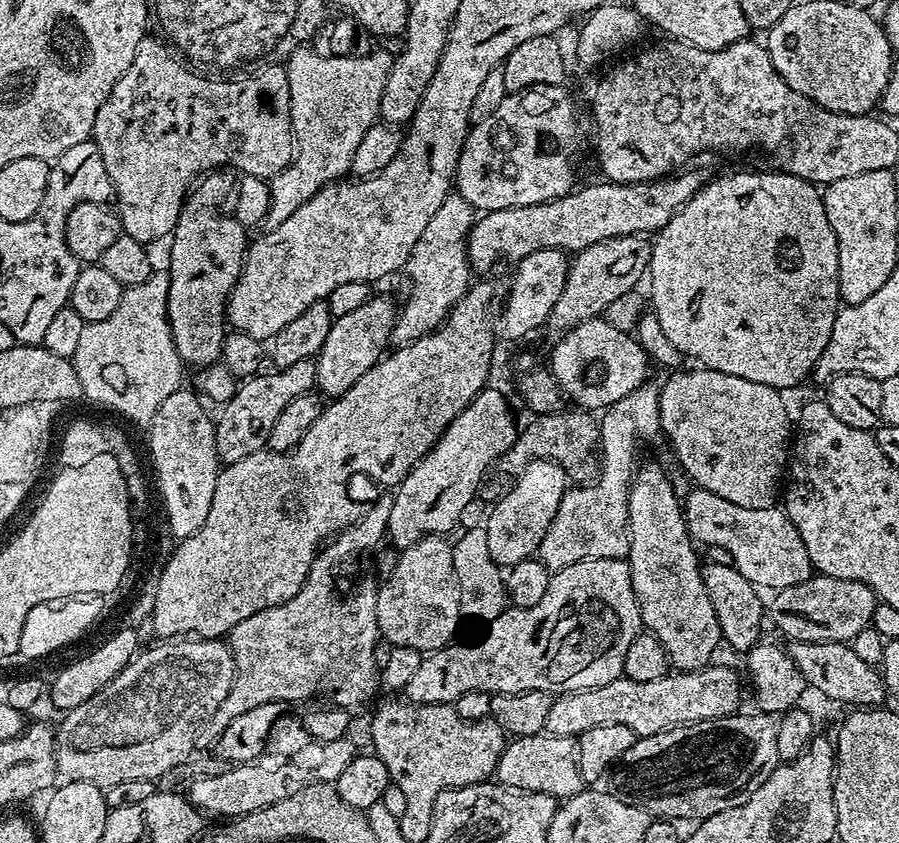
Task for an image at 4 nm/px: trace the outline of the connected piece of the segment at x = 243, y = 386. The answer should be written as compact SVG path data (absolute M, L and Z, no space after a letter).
M309 358L302 362L294 362L294 366L286 366L275 370L264 370L254 376L249 376L237 387L236 393L219 409L220 417L215 417L216 426L216 458L221 465L240 462L250 454L265 451L270 434L270 426L274 419L285 409L294 398L311 393L316 388L316 362Z

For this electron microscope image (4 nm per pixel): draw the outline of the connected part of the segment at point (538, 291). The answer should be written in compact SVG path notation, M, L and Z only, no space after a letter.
M546 248L544 250L534 250L534 254L526 254L526 258L522 258L521 260L515 261L514 268L516 268L516 273L512 276L512 285L508 288L508 297L504 300L504 308L502 304L502 311L499 313L498 316L498 324L499 327L502 329L502 336L504 339L504 336L508 340L520 340L523 338L523 336L528 336L531 334L532 331L535 330L536 327L539 326L539 324L545 325L548 321L548 316L550 313L554 310L554 304L558 302L559 295L563 292L563 287L566 286L566 278L567 278L567 272L569 268L569 257L565 255L561 249L558 248Z

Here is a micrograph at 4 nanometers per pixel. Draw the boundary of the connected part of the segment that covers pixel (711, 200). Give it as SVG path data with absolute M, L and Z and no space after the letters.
M767 170L768 172L736 172L733 176L720 176L700 187L680 208L673 212L666 226L655 233L652 243L652 260L647 275L652 276L651 311L661 323L662 331L684 358L693 356L697 365L713 368L722 374L734 374L750 382L765 384L777 390L792 388L804 375L815 367L834 324L834 318L841 307L838 286L838 242L830 222L826 218L824 197L821 189L789 172Z

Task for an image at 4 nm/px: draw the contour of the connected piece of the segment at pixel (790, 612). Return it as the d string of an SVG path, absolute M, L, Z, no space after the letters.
M813 574L806 582L779 589L772 601L767 601L766 616L789 641L851 642L863 628L873 623L878 601L874 590L862 582L846 578L830 578Z

